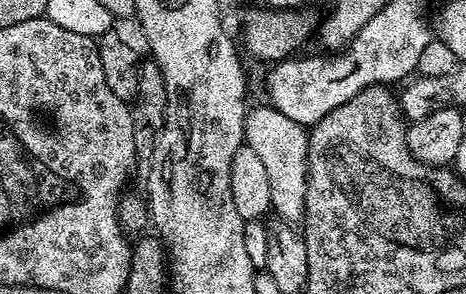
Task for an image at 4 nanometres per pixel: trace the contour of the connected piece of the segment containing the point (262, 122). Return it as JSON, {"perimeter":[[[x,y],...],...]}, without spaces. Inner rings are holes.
{"perimeter":[[[256,108],[244,117],[244,144],[262,162],[266,170],[266,182],[270,182],[271,209],[281,220],[300,222],[306,206],[306,182],[308,181],[308,132],[305,125],[286,118],[277,108]]]}

